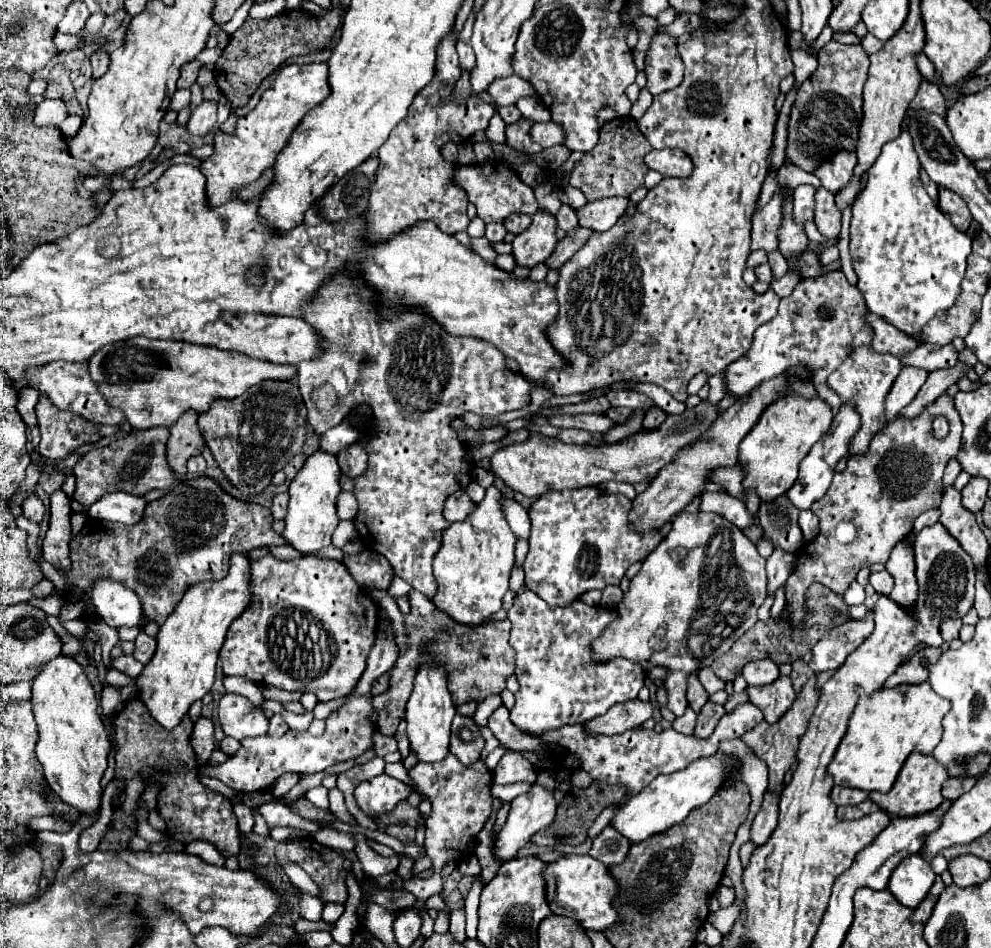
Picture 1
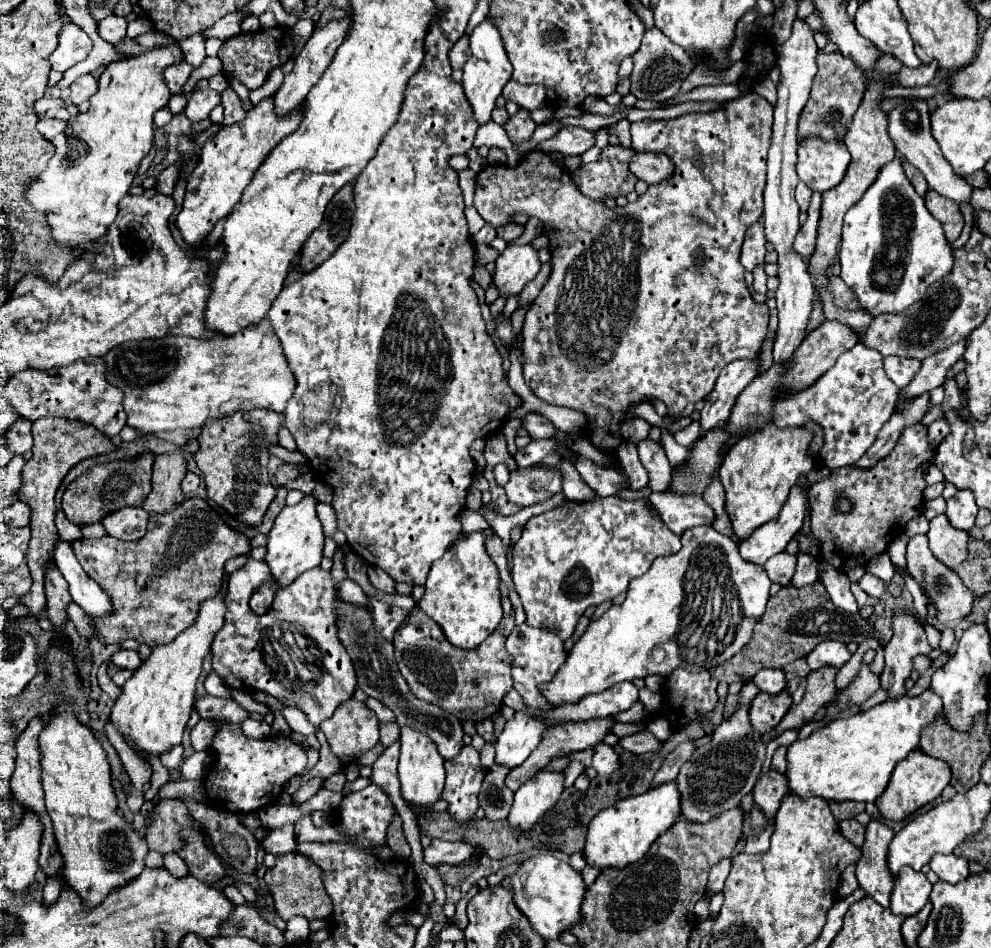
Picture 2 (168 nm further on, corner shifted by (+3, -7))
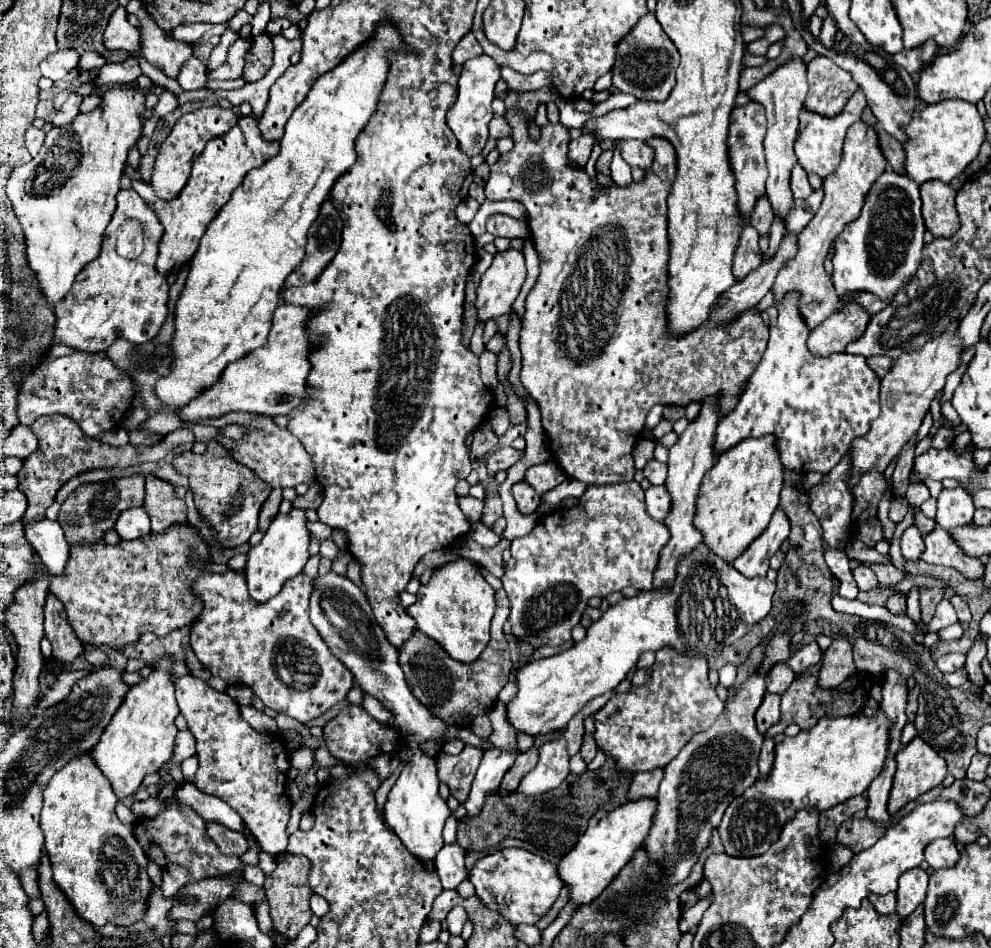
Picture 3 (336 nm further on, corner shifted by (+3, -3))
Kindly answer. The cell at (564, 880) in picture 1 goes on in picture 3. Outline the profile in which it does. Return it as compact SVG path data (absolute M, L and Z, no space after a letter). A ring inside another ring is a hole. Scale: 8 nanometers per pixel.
M503 848L479 858L469 872L469 882L475 886L475 896L483 906L499 912L511 924L535 924L553 906L563 888L553 862L521 848Z

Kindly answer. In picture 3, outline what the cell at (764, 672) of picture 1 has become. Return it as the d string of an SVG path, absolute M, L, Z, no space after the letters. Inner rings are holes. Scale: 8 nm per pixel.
M777 664L767 676L767 690L773 694L783 694L791 686L793 678L795 674L787 664Z

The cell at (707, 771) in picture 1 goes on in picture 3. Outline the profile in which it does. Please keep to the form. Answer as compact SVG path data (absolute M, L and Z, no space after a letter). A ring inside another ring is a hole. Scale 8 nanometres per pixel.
M637 800L635 804L627 802L611 812L597 812L589 820L589 828L579 838L575 848L557 864L557 874L569 888L569 902L573 902L575 906L591 904L607 888L607 884L611 884L619 870L639 850L641 840L645 840L653 814L655 800Z

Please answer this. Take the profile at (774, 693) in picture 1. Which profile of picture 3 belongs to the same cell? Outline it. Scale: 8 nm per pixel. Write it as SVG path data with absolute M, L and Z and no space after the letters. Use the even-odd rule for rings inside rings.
M771 692L765 694L763 704L759 706L757 716L755 716L757 718L757 730L761 734L765 734L773 724L779 722L779 702L781 702L781 698L777 694L771 694Z

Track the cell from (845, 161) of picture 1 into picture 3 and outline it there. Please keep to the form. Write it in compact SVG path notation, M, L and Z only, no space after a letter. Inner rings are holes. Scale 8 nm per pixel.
M857 90L849 98L849 102L843 108L843 112L833 116L833 118L819 116L819 114L809 112L809 110L801 112L801 126L799 126L799 136L795 140L795 154L797 154L797 160L799 160L799 164L803 166L803 170L807 174L819 174L821 178L827 178L837 168L839 158L841 158L841 148L843 148L845 132L847 132L847 128L851 124L855 124L861 118L861 112L863 112L865 106L867 106L867 100L865 100L863 92Z

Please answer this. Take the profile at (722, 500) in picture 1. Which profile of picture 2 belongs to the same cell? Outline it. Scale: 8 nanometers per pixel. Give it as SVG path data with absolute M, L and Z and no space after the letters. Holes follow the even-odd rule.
M653 492L649 500L659 510L661 520L675 534L683 534L687 528L693 528L693 526L715 522L713 508L701 496L679 496L671 492Z

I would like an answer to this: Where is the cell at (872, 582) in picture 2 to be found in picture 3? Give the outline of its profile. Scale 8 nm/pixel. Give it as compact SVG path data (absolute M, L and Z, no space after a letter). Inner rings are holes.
M859 566L857 570L853 570L853 578L855 578L857 588L861 592L867 592L873 586L877 586L877 576L875 576L875 572L869 566Z

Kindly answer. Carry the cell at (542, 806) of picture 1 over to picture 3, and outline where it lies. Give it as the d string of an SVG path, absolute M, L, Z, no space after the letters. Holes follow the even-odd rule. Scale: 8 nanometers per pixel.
M557 736L539 746L537 766L521 780L519 792L535 796L537 792L549 792L557 788L569 774L569 750L565 736Z

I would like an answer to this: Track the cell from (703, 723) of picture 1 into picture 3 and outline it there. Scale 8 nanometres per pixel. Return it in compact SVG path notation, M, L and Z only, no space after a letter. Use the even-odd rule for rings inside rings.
M655 768L651 772L641 772L635 774L631 786L629 786L629 794L627 798L639 800L639 798L655 798L655 792L659 788L659 780L663 778L663 768Z

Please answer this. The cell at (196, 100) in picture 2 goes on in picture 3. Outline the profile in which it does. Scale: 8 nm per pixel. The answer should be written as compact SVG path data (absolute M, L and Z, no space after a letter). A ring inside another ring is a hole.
M191 56L191 60L187 60L183 64L183 68L179 70L177 82L185 90L205 88L205 82L207 82L207 66L197 56Z

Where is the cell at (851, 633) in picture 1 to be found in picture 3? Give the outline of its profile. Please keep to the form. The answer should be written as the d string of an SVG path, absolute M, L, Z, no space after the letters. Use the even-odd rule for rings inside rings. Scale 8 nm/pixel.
M811 642L811 644L799 648L797 652L793 652L791 658L787 660L787 666L789 666L795 674L803 674L809 666L819 664L821 654L823 654L823 652L821 652L819 644L817 644L817 642Z

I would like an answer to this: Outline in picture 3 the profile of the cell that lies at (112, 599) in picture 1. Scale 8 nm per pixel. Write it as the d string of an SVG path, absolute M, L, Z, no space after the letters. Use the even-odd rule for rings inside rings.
M47 518L37 522L27 522L23 524L23 532L25 532L25 540L35 548L43 564L49 568L49 574L59 576L69 556L69 546L65 542L59 522Z

